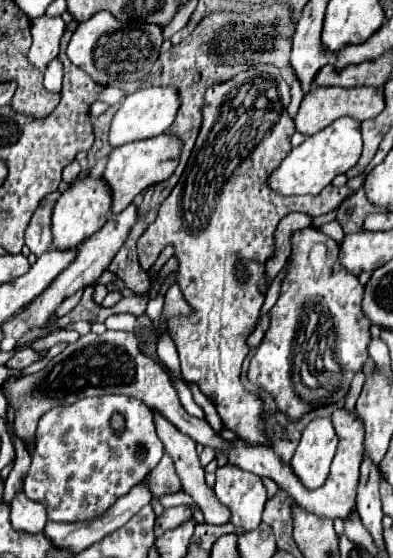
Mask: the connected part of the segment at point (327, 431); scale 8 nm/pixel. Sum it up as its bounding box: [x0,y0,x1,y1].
[290,418,338,490]

